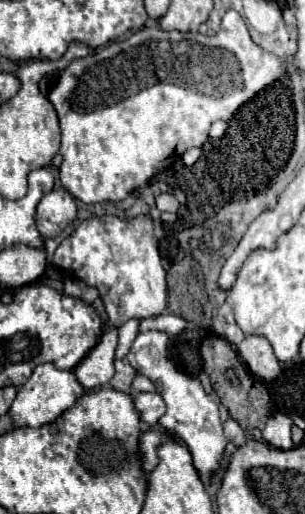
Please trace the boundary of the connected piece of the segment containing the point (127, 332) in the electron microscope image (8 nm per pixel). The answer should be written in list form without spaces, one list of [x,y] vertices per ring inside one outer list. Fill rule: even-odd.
[[[130,319],[130,321],[126,321],[124,325],[118,327],[118,333],[120,333],[120,343],[118,343],[118,347],[116,347],[116,357],[118,357],[118,359],[124,359],[124,357],[126,357],[130,345],[132,345],[132,341],[134,341],[134,337],[138,335],[138,325],[140,325],[140,321],[142,321],[142,319]]]

